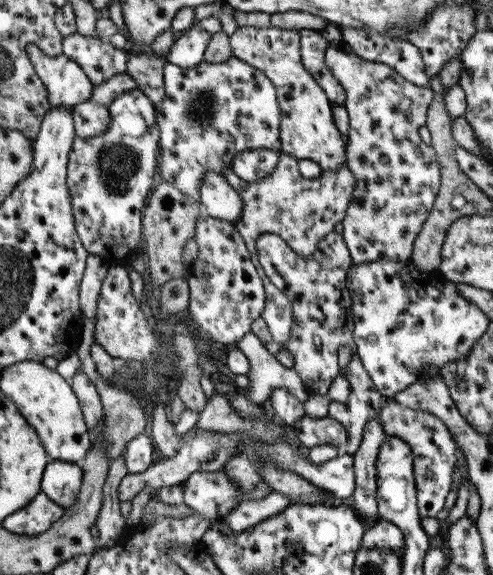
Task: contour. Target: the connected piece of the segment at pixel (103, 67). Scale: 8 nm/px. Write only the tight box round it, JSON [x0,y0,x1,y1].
[61,32,127,86]

